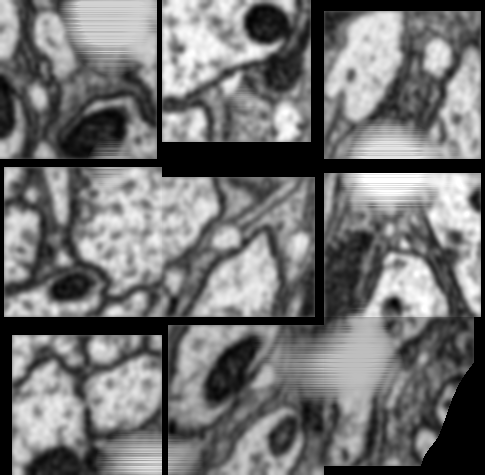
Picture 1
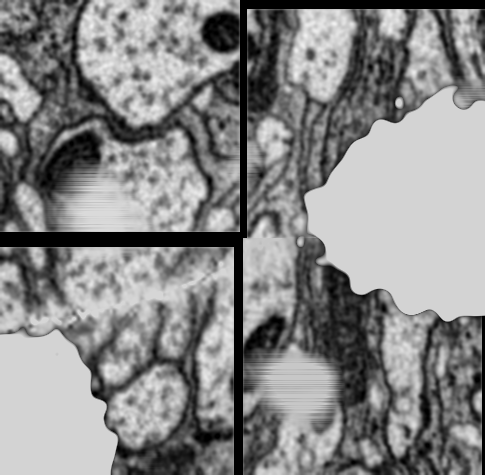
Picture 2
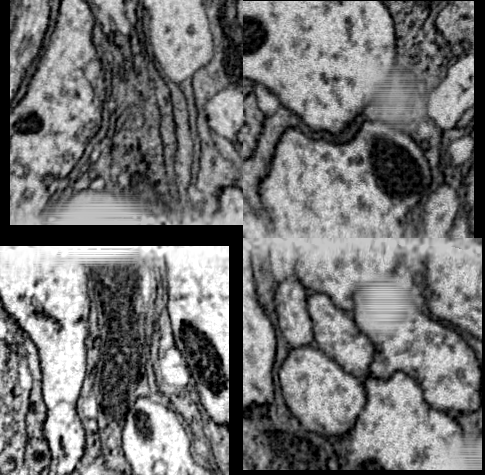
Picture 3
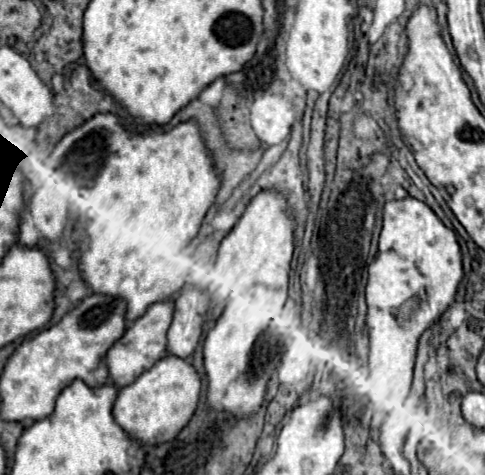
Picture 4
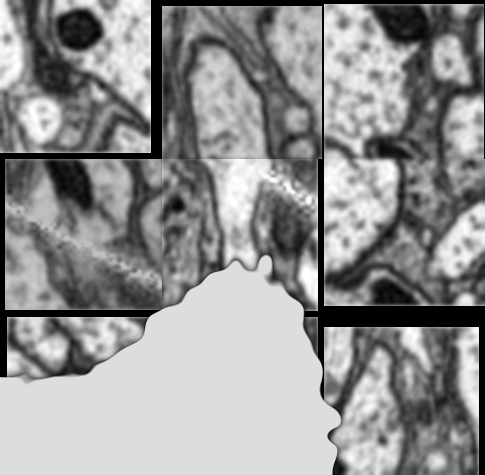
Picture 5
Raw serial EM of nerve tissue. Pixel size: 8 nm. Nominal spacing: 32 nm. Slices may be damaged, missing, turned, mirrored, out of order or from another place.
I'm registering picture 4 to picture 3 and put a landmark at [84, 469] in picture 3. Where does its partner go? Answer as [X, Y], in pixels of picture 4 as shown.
[383, 465]

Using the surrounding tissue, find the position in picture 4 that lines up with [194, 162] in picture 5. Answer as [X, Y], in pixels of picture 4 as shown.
[435, 327]

